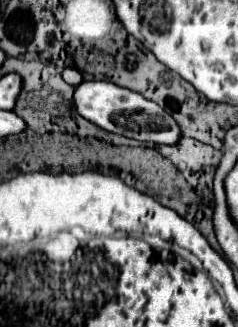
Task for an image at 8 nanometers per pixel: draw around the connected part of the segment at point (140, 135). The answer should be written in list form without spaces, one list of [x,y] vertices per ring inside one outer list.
[[[94,80],[82,82],[74,92],[74,104],[76,104],[76,110],[86,120],[98,124],[100,128],[104,128],[106,132],[112,132],[112,134],[120,134],[120,136],[144,140],[144,142],[154,142],[158,146],[162,146],[162,144],[174,146],[182,138],[180,126],[176,124],[172,114],[162,110],[162,106],[158,106],[156,102],[146,100],[138,92],[120,88],[112,82],[94,82]]]

